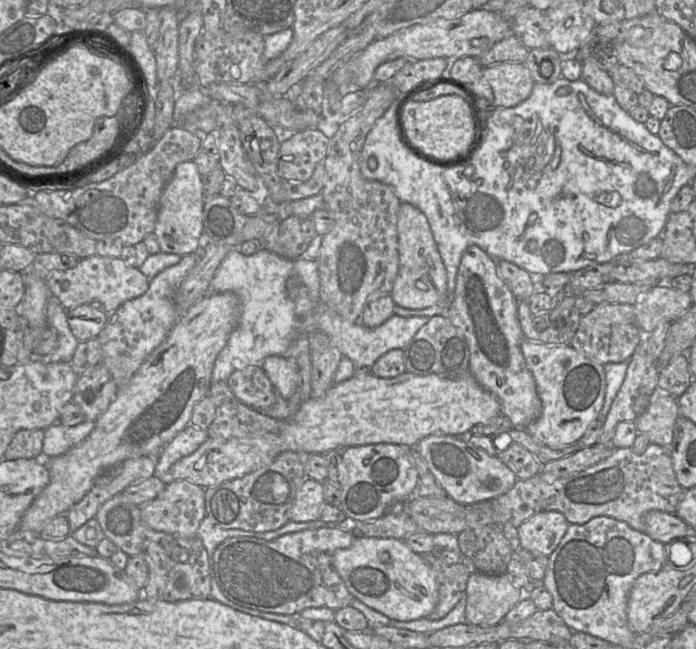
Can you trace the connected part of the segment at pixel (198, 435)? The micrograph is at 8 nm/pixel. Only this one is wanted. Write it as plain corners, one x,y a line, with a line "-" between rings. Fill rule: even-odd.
189,424
159,453
159,460
154,476
165,484
172,482
170,468
183,457
195,452
208,439
208,430

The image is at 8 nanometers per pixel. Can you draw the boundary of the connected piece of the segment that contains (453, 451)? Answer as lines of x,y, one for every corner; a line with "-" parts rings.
429,435
421,439
415,446
427,467
438,480
446,495
462,505
471,505
483,501
490,501
507,493
516,483
516,475
497,457
486,451
463,442
452,435

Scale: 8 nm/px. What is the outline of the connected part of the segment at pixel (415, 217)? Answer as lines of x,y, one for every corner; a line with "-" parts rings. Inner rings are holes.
402,202
397,221
399,268
390,292
396,306
407,309
424,309
447,300
447,273
430,224
416,206

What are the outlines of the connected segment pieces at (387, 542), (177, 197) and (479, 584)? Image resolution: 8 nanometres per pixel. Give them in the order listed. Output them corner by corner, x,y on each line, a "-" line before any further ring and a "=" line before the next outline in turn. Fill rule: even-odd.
358,536
349,548
334,552
333,566
356,599
392,621
426,618
438,603
434,571
401,539
=
194,161
179,164
167,182
159,203
159,210
153,234
161,252
185,256
195,253
203,245
203,194
202,176
=
474,572
470,575
465,590
466,624
489,627
502,622
506,614
525,596
522,589
512,583
505,574

